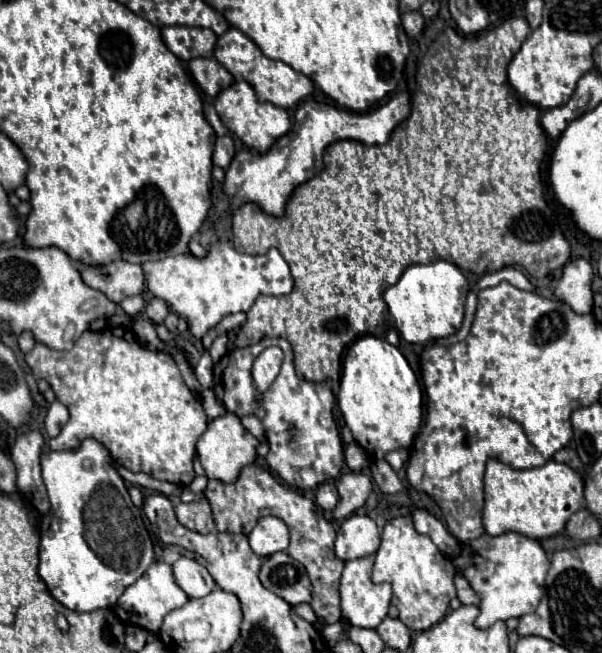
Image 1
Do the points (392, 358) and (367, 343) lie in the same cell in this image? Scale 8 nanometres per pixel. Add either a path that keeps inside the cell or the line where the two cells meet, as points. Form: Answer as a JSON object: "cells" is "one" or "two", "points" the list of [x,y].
{"cells":"one","points":[[379,354]]}

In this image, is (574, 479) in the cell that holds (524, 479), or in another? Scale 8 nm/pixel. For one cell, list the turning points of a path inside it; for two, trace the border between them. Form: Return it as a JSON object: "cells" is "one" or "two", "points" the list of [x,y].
{"cells":"one","points":[[533,476],[554,490]]}

